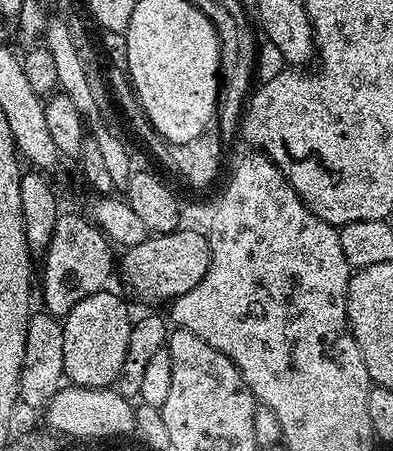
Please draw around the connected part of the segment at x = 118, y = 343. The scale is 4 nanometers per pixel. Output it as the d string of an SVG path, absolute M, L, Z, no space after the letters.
M104 288L98 290L93 296L85 296L85 300L81 300L77 304L73 304L73 308L62 319L63 335L65 336L65 368L63 369L63 377L70 385L84 386L85 388L107 388L114 383L115 378L121 370L121 363L125 360L125 348L129 348L129 332L131 331L131 323L133 314L127 311L127 306L115 294L110 294L110 289Z

